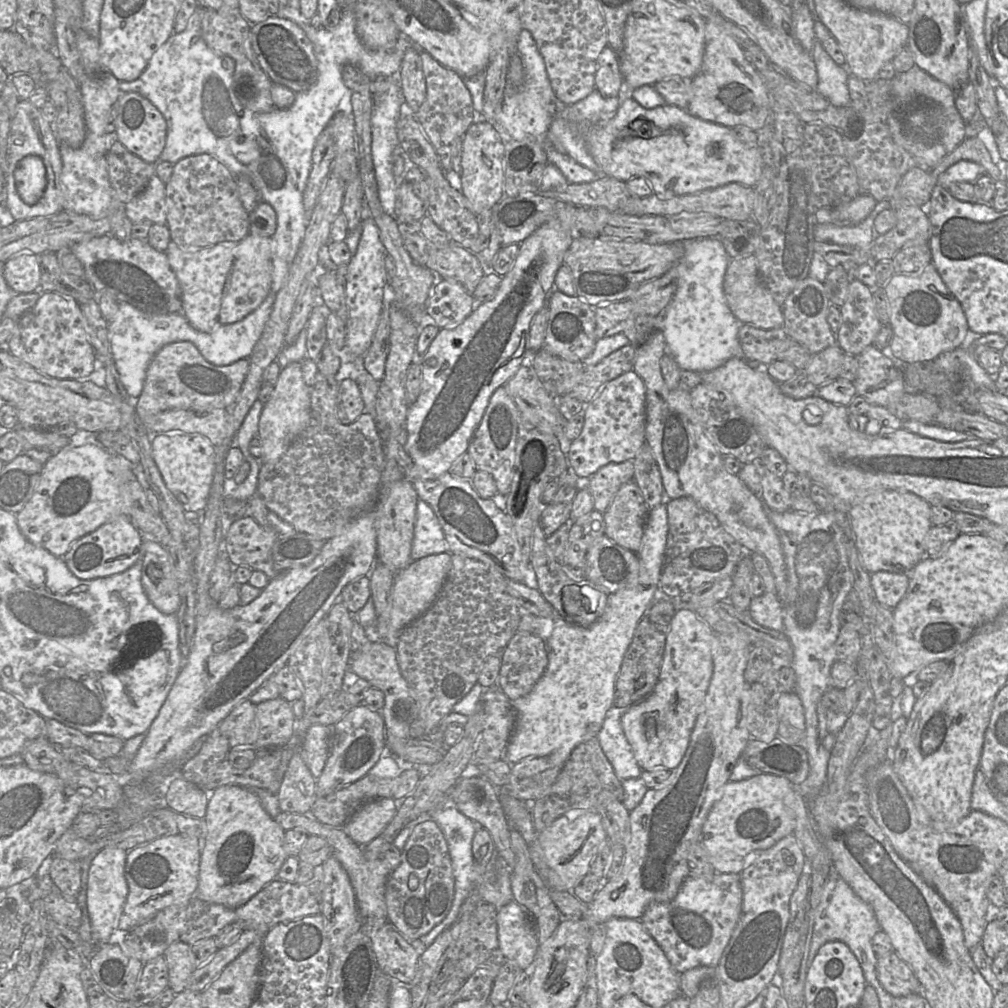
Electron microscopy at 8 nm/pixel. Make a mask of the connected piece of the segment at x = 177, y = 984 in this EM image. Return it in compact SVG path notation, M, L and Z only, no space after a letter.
M180 941L173 942L163 956L168 968L168 988L177 995L186 990L190 977L196 969L191 946Z

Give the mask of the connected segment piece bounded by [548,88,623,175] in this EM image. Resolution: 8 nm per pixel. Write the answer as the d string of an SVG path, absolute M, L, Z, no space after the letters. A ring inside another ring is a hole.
M595 88L586 98L575 104L561 106L548 131L548 142L558 151L570 156L577 163L601 175L601 168L590 154L586 140L585 131L589 128L603 124L612 119L622 102L622 96L603 97Z

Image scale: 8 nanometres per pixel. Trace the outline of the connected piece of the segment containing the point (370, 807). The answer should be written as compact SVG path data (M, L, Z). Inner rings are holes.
M379 798L362 804L344 825L347 835L363 847L378 837L404 799Z

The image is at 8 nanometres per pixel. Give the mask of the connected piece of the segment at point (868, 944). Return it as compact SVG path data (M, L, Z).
M833 872L824 885L820 902L815 909L808 967L813 962L822 945L831 941L842 941L853 952L861 969L862 965L860 963L863 960L867 960L867 963L872 963L873 975L875 975L877 957L872 949L872 938L879 930L881 928L871 907L858 897L840 876Z

